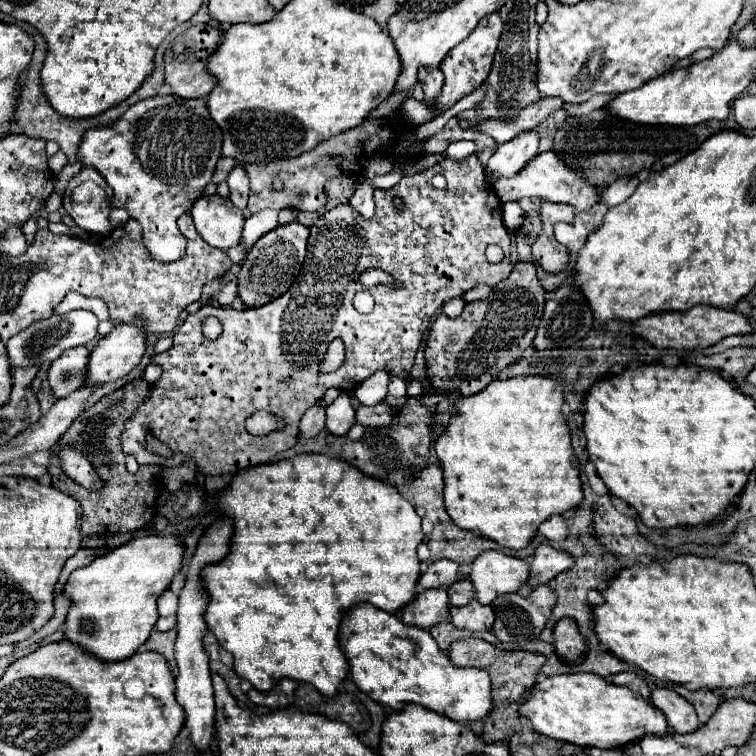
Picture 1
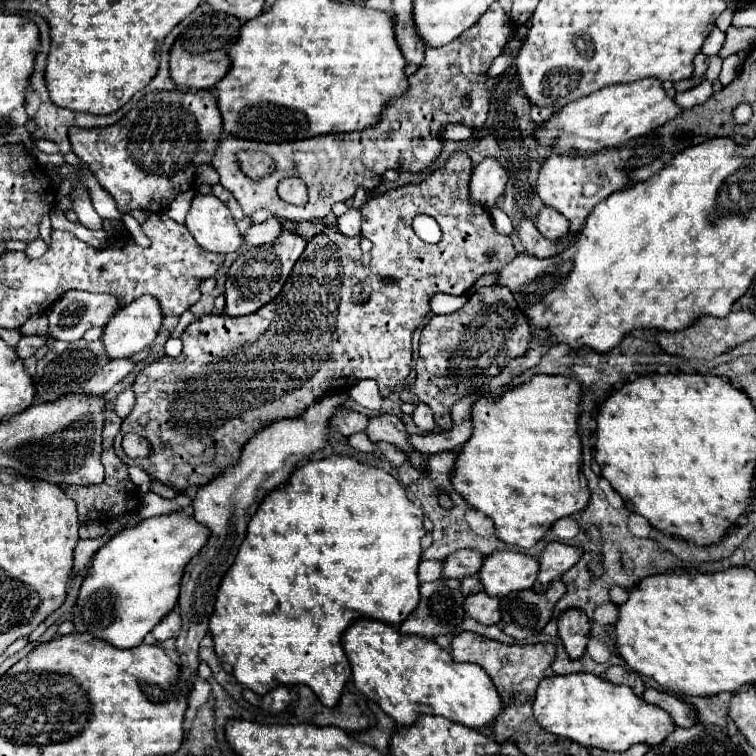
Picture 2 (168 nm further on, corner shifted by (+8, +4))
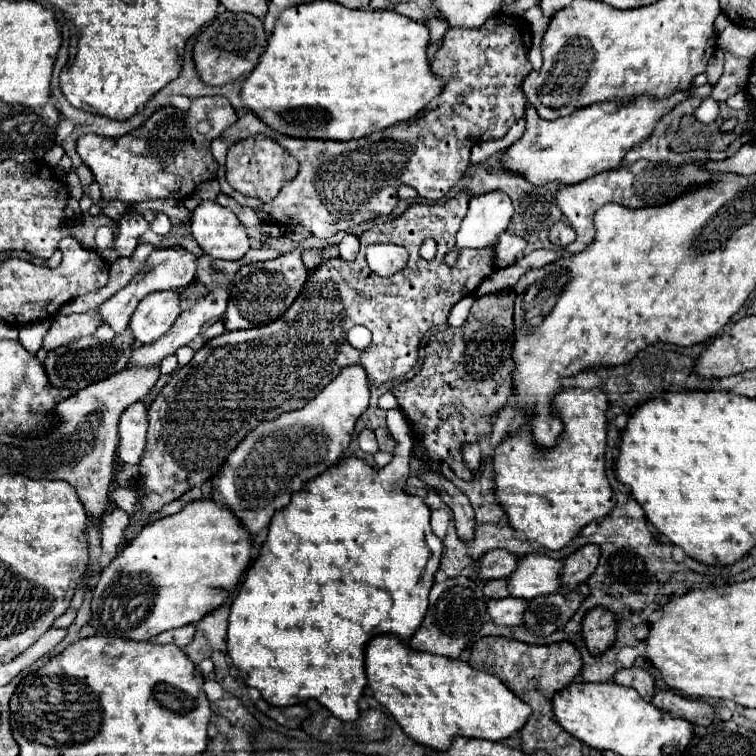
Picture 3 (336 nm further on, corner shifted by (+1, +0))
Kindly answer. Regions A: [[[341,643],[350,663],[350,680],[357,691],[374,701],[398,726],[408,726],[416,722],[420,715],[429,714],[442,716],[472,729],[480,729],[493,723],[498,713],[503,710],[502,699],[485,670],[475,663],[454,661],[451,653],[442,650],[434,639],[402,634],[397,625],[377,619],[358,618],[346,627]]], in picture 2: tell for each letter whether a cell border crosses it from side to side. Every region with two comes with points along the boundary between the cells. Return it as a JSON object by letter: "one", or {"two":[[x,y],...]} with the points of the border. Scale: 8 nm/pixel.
{"A":"one"}

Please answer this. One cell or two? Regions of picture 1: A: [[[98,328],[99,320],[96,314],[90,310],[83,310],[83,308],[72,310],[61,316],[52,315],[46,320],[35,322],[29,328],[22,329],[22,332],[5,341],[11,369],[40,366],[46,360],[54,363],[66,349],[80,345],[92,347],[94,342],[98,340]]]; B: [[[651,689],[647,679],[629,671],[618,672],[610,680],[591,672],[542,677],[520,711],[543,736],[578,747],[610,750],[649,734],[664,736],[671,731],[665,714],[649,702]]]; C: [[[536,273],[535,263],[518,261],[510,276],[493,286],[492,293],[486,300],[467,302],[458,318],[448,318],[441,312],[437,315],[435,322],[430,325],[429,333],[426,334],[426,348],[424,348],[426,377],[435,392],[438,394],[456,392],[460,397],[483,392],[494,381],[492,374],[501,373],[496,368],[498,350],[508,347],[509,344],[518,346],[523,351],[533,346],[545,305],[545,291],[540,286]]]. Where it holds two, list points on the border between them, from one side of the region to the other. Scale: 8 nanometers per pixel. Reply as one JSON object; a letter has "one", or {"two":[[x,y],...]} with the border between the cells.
{"A":"one","B":{"two":[[609,680],[617,685],[624,685],[648,699]]},"C":"one"}

